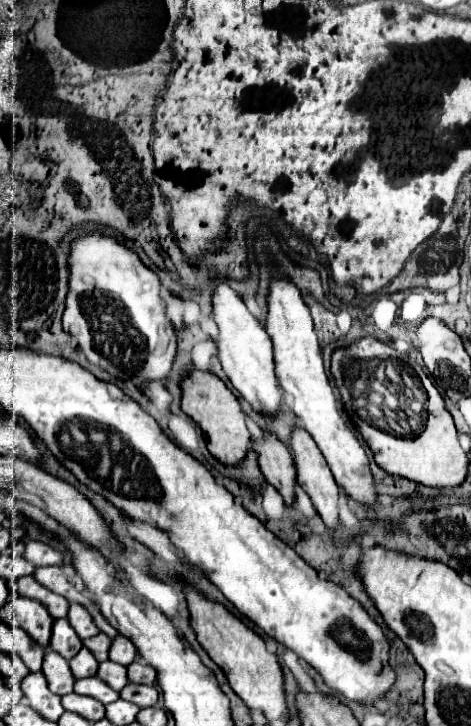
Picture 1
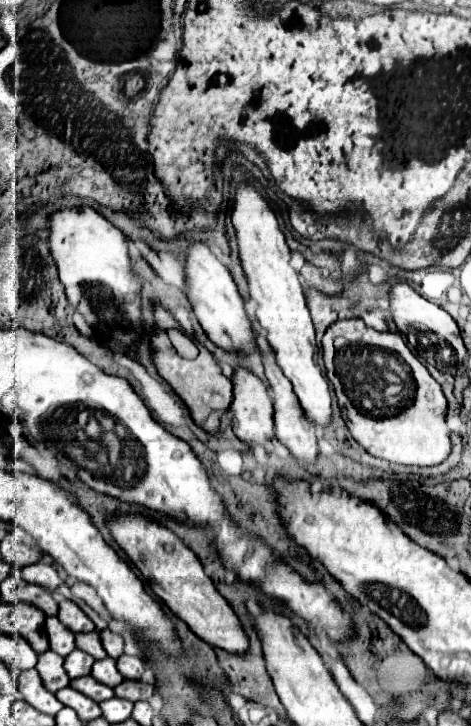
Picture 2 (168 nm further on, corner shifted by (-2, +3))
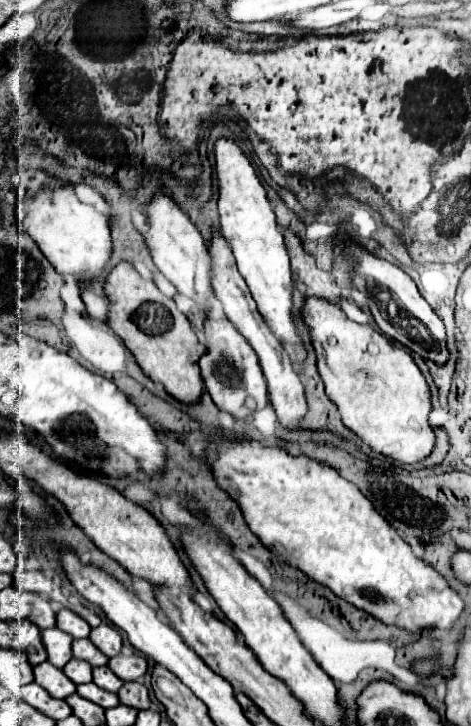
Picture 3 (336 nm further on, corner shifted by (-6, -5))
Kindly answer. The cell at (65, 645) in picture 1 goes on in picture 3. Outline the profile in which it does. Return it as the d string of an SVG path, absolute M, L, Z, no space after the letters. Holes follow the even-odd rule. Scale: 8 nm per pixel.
M50 628L42 632L42 642L48 652L48 662L56 668L64 668L72 658L72 638L58 628Z

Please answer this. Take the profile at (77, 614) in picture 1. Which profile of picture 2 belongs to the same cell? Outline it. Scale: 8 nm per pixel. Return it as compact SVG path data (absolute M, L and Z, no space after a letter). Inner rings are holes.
M60 598L58 600L60 610L58 610L58 618L60 622L70 628L72 632L94 632L94 622L68 598Z

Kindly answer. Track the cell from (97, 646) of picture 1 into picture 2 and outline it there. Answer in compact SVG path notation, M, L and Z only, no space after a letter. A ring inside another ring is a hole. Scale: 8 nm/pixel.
M98 632L76 634L76 646L78 646L80 650L88 652L90 656L94 656L96 660L102 660L102 658L106 658L106 656L108 656L108 654L106 654L106 650L104 650L104 646L102 646L102 642L100 642Z

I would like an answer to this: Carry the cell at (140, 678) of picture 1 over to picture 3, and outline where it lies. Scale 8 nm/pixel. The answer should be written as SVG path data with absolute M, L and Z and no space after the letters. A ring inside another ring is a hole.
M118 654L118 656L110 658L108 666L112 672L116 672L120 676L120 680L130 682L130 680L138 680L140 676L146 674L148 660L146 660L146 656L140 656L140 654L132 654L132 656Z

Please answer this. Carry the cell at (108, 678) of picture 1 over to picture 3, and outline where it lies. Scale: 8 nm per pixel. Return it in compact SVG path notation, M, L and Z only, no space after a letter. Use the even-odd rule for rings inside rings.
M102 666L102 668L94 668L92 670L94 674L94 684L108 690L108 692L118 692L120 686L124 684L108 666Z

